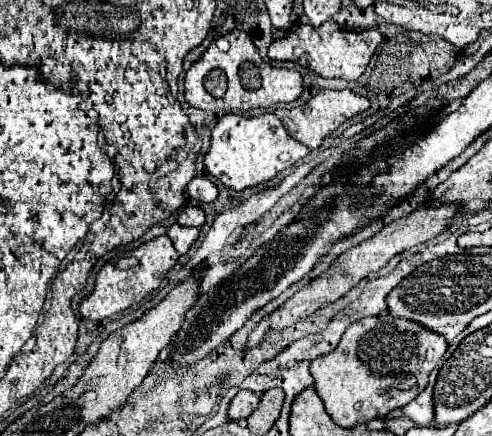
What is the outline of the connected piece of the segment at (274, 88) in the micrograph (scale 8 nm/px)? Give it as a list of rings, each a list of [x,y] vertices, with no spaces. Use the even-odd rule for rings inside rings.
[[[233,29],[229,33],[225,33],[225,39],[229,41],[229,51],[223,53],[215,47],[215,43],[211,43],[207,47],[207,51],[201,55],[201,59],[197,59],[185,73],[185,101],[191,107],[203,109],[203,111],[233,111],[233,109],[257,109],[257,107],[271,107],[277,103],[291,103],[295,101],[301,91],[303,91],[303,83],[301,83],[301,75],[295,69],[287,69],[287,67],[273,67],[269,63],[265,63],[257,51],[257,47],[253,45],[251,37],[245,31]],[[211,69],[223,69],[227,79],[229,79],[229,87],[225,91],[225,95],[221,99],[215,99],[213,95],[209,95],[203,87],[203,77],[211,71]]]

